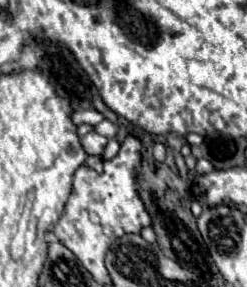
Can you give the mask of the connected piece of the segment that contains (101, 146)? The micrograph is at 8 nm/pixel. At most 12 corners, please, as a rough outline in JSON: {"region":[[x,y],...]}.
{"region":[[89,132],[81,138],[87,156],[101,156],[107,138]]}

